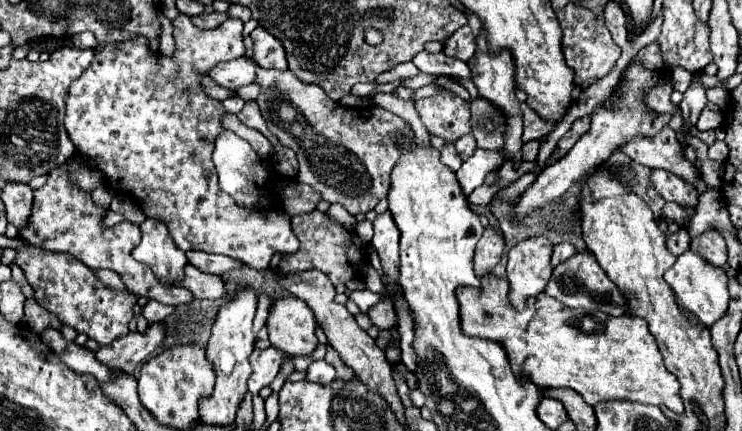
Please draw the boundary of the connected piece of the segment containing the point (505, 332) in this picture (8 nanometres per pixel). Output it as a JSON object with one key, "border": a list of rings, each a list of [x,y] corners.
{"border":[[[484,274],[480,288],[456,288],[460,328],[466,336],[502,344],[512,372],[518,378],[526,376],[538,390],[572,388],[590,406],[602,400],[634,400],[666,406],[676,414],[684,410],[680,384],[676,376],[666,370],[646,320],[626,314],[612,318],[602,312],[568,308],[545,292],[527,298],[526,308],[518,312],[510,304],[508,292],[498,292],[498,288],[506,290],[506,282],[496,282],[494,274]]]}

